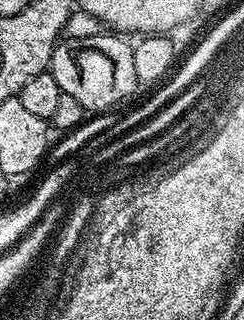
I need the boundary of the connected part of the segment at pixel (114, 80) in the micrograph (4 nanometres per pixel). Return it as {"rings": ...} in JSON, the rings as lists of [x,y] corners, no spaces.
{"rings":[[[104,33],[97,37],[64,38],[55,44],[55,52],[51,55],[50,73],[63,93],[73,97],[73,101],[77,101],[88,112],[102,113],[108,109],[118,108],[118,103],[125,102],[134,91],[137,91],[135,74],[133,73],[132,44],[126,43],[123,39],[126,38],[115,33]]]}

